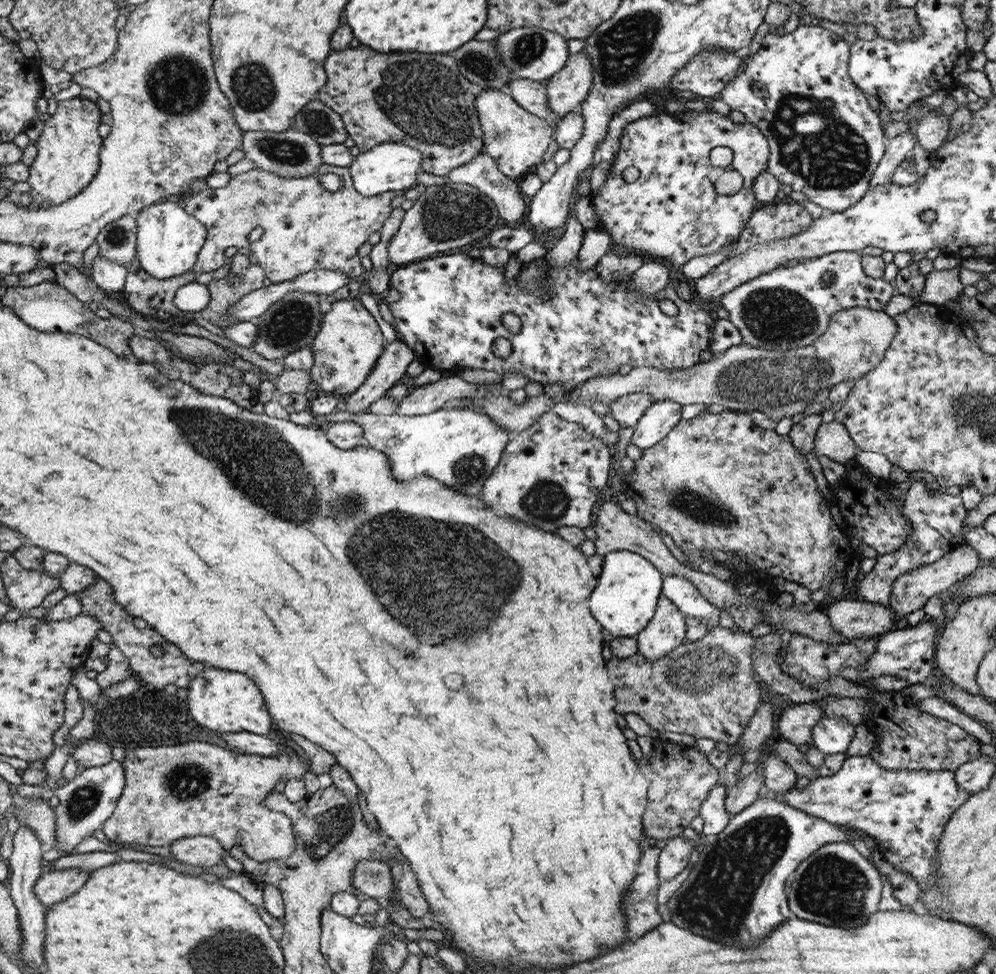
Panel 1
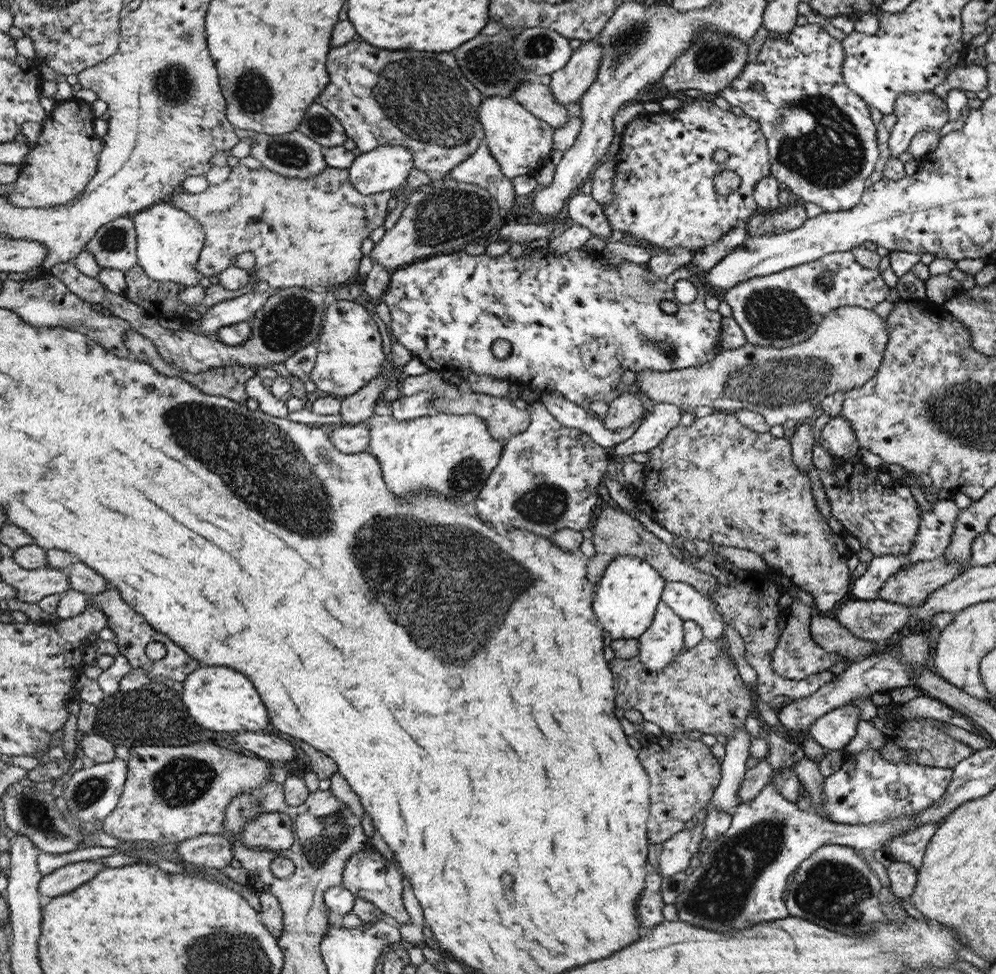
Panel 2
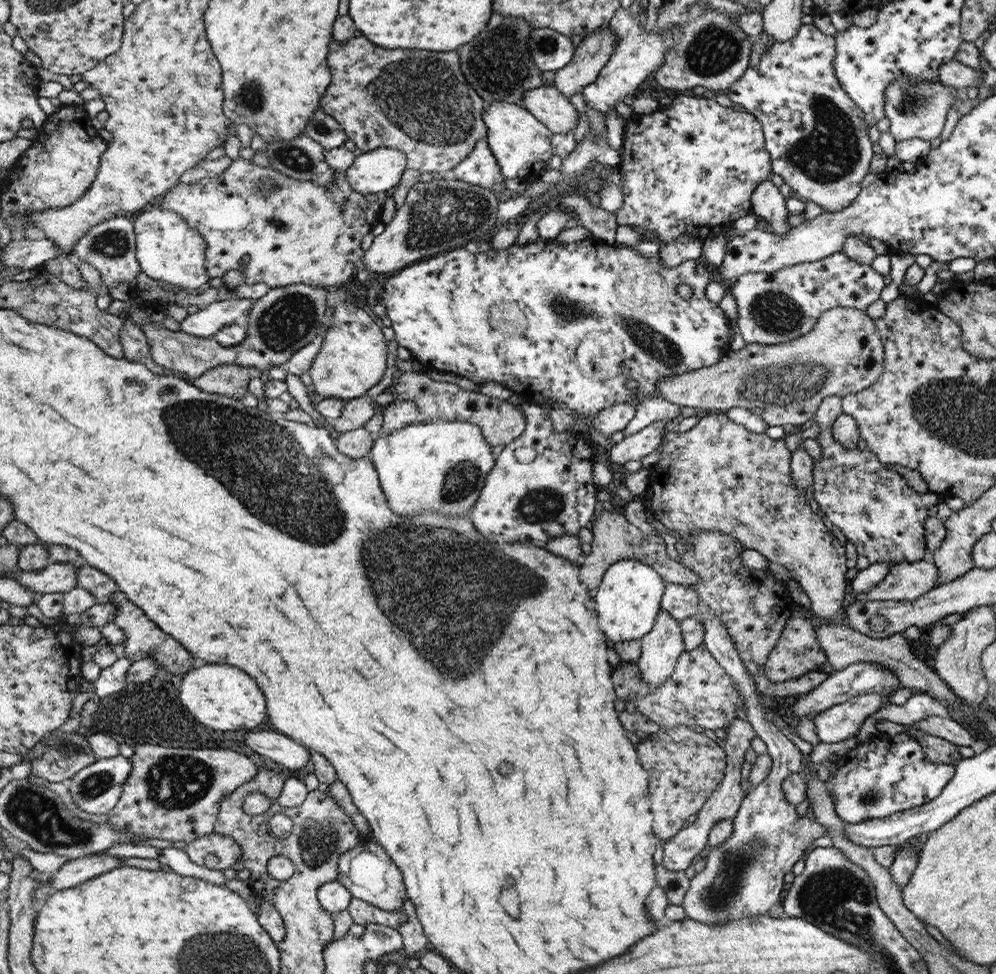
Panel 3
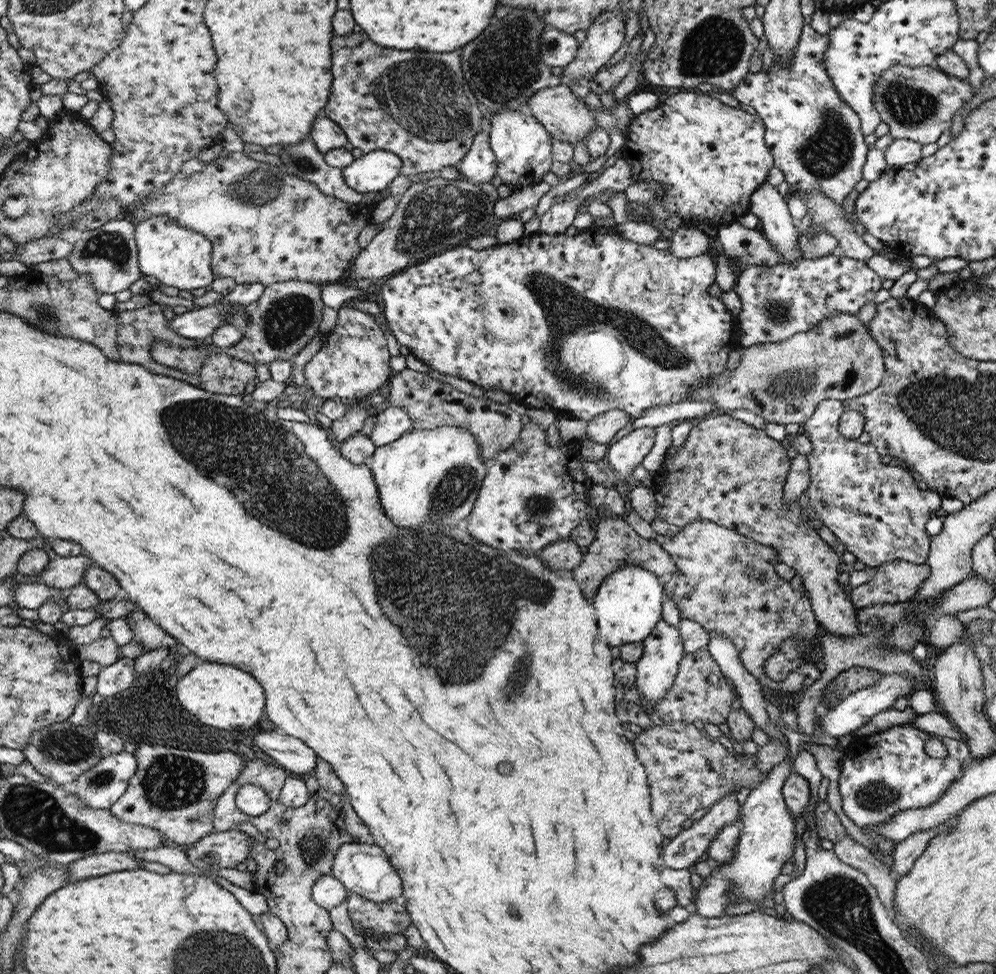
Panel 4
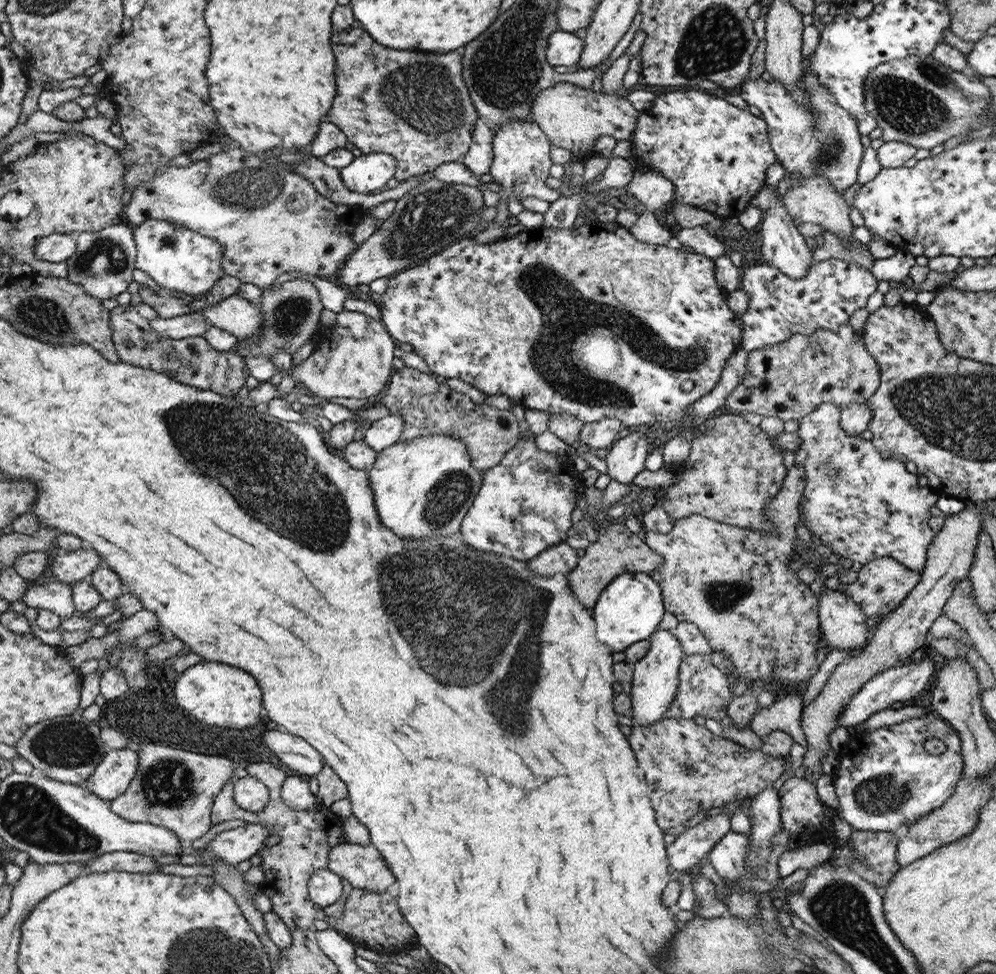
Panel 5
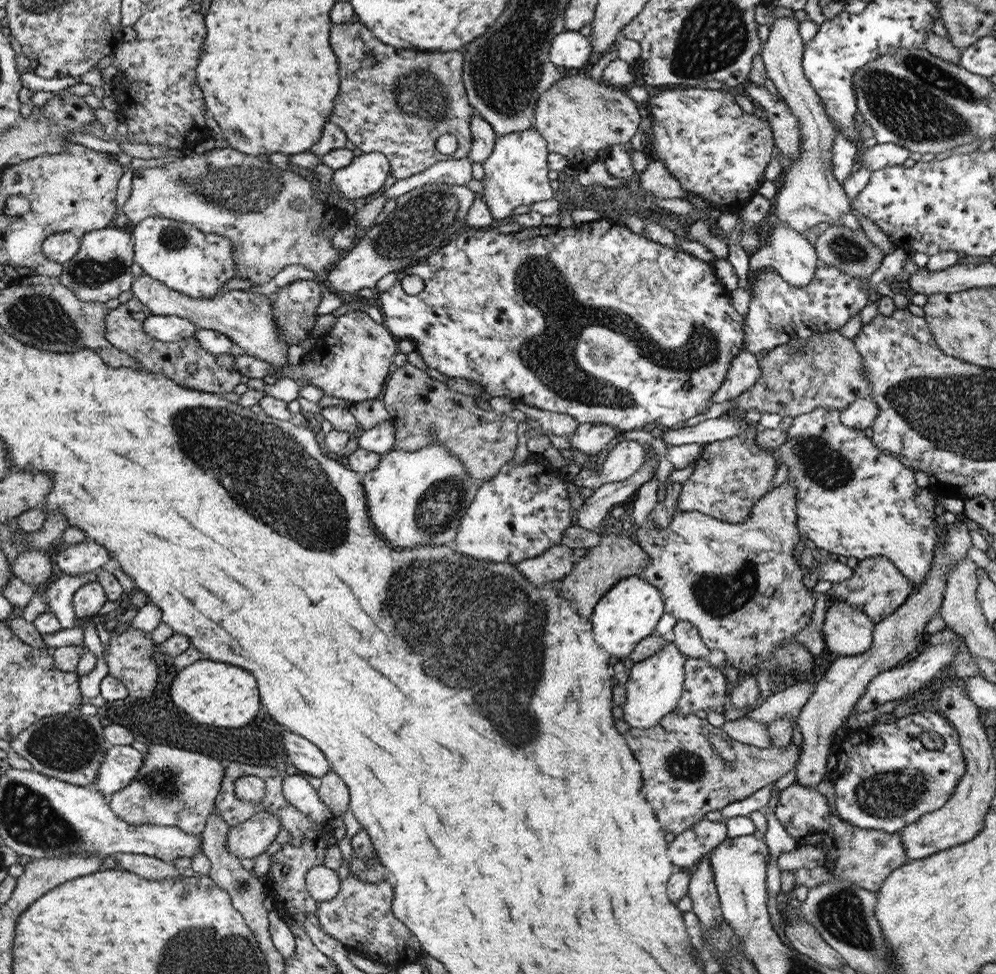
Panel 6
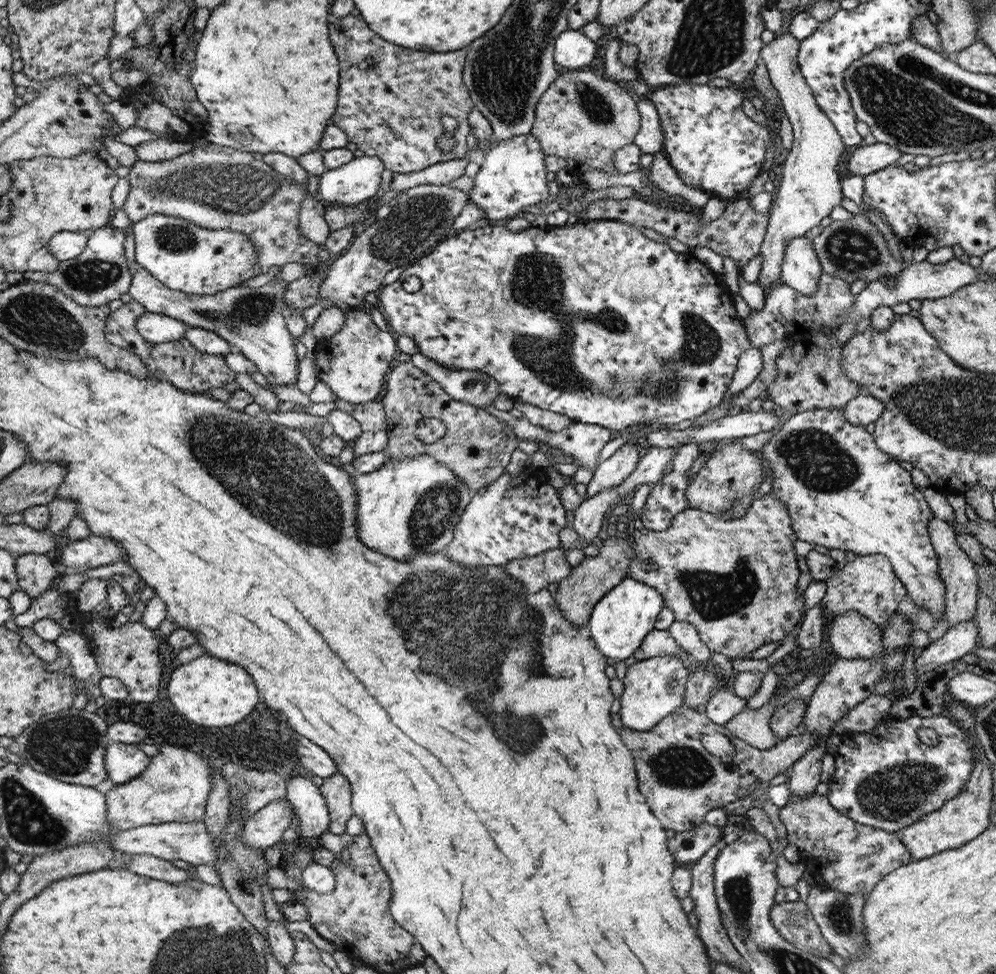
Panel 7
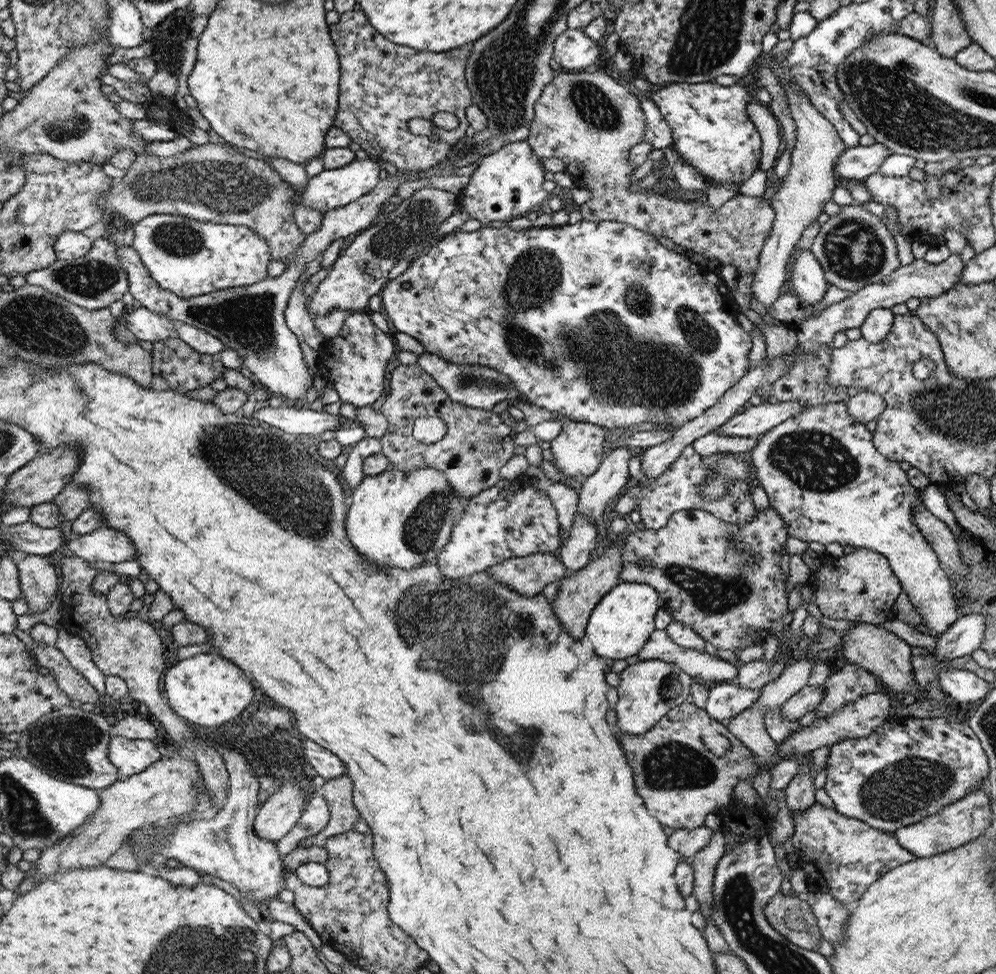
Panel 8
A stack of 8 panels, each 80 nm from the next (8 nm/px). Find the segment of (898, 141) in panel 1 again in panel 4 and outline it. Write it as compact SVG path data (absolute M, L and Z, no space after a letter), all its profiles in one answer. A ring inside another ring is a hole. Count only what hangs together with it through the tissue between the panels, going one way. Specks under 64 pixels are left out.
M895 64L875 82L872 104L879 112L880 121L888 124L889 133L895 139L908 139L923 146L936 142L943 132L951 128L954 114L976 94L978 90L970 85L968 79L954 78L937 66L910 68Z

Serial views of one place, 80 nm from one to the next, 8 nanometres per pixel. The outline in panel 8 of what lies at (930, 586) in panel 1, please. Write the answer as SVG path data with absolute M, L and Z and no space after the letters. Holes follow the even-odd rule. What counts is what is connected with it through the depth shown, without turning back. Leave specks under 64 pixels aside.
M855 548L852 553L844 554L842 557L829 557L826 564L820 566L816 572L811 573L811 576L808 585L816 591L814 603L818 604L820 612L825 616L834 618L834 620L862 621L873 625L896 618L894 604L903 589L898 578L894 575L888 559L883 554L875 553L866 548Z

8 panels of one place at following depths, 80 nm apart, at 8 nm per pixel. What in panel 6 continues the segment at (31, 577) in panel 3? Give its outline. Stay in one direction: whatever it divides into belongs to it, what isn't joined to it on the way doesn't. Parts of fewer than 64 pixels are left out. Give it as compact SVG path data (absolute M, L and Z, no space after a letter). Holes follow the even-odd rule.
M94 541L68 545L66 550L56 556L56 564L63 575L82 575L97 572L112 565L112 558L105 546Z

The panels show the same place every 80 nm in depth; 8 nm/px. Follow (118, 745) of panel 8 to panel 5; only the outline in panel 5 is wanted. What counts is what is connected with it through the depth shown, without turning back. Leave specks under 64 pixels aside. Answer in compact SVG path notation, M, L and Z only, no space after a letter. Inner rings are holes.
M127 747L108 749L83 785L102 800L113 801L129 789L139 766L140 755L134 750Z

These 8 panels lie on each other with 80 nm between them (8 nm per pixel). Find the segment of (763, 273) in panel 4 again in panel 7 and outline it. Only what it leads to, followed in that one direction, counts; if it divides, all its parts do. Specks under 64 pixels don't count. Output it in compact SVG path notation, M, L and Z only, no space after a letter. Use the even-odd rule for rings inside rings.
M822 273L813 295L802 294L801 291L796 291L792 286L782 282L773 286L765 292L762 309L751 311L743 321L752 346L761 349L762 346L772 344L781 338L807 337L810 330L817 330L823 324L835 327L839 316L853 309L855 300L856 297L850 293L850 285L845 280L828 273Z

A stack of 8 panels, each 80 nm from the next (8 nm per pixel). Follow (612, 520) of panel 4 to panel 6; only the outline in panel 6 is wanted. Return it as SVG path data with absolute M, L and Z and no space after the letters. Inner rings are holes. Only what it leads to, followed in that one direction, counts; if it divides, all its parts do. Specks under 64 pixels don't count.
M626 532L601 535L600 543L588 549L588 555L577 559L573 572L562 580L560 592L562 597L575 604L584 618L588 618L608 590L618 581L622 581L622 578L640 575L650 561L651 558L643 546Z

